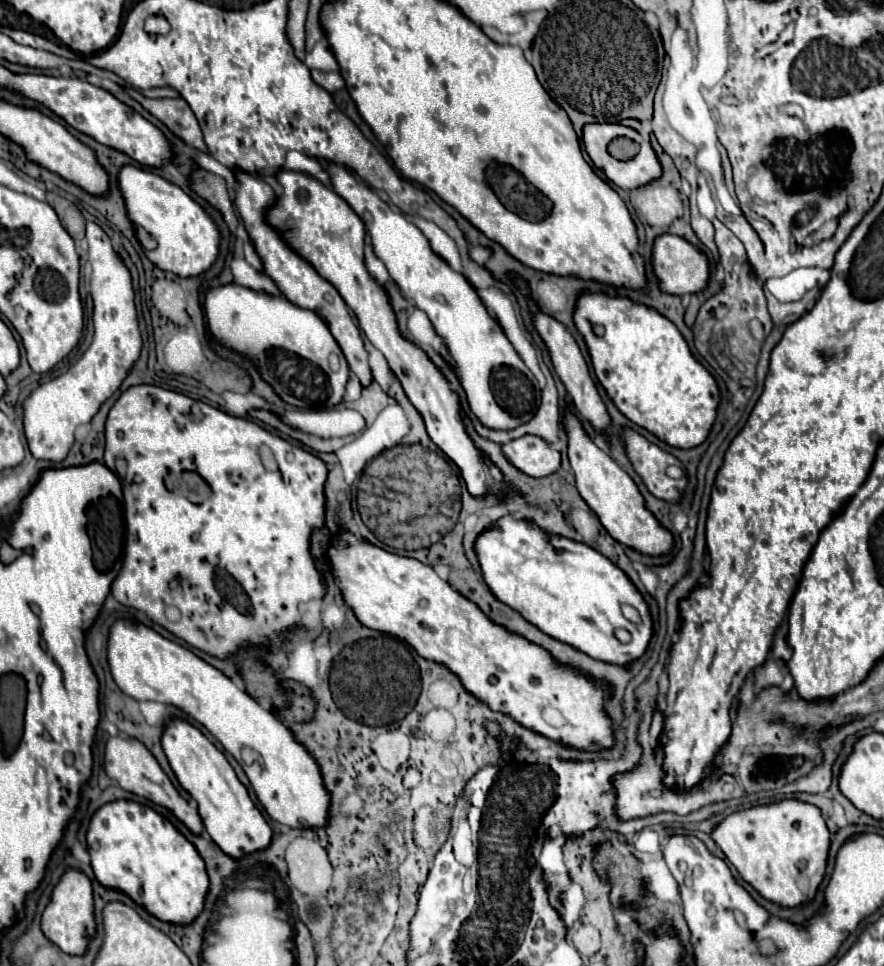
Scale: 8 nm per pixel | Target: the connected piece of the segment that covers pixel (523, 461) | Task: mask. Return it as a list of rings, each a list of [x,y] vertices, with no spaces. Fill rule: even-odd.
[[[525,434],[517,440],[511,440],[501,446],[505,456],[517,466],[521,472],[533,478],[555,474],[561,468],[561,454],[549,446],[539,436]]]

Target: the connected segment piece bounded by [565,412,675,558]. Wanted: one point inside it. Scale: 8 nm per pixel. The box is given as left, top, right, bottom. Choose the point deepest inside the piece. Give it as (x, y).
(609, 492)

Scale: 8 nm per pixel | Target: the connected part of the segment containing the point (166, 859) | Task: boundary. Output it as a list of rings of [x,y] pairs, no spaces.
[[[129,800],[101,806],[91,818],[87,848],[99,884],[137,900],[151,916],[173,926],[187,926],[203,912],[209,894],[205,862],[193,844],[153,808]]]

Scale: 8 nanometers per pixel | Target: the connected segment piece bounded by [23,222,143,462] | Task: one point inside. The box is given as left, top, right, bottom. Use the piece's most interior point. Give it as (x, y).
(52, 413)

